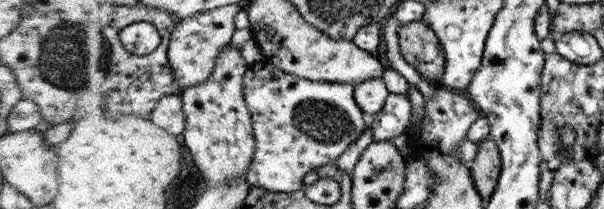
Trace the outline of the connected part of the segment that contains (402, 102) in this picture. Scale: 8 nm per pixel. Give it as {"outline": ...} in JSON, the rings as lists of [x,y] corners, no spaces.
{"outline":[[[389,93],[381,111],[373,117],[372,129],[374,142],[387,142],[393,137],[406,133],[411,126],[411,102],[407,95]]]}

